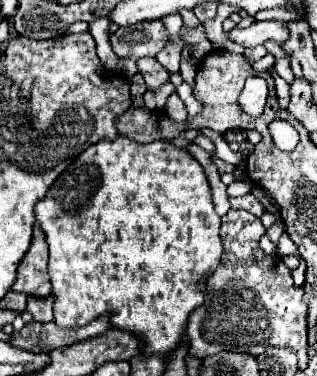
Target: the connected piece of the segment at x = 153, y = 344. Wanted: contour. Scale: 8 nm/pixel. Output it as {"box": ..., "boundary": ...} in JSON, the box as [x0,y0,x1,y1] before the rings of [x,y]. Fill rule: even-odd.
{"box":[34,135,222,355],"boundary":[[[120,135],[114,141],[102,139],[88,147],[80,157],[78,163],[64,169],[64,173],[52,183],[44,199],[40,199],[34,207],[36,213],[36,223],[46,235],[46,243],[50,247],[50,263],[48,263],[48,275],[52,281],[52,295],[54,295],[54,323],[58,327],[82,327],[102,315],[110,315],[110,323],[116,329],[124,329],[128,333],[134,333],[140,337],[142,343],[142,353],[144,355],[170,355],[174,349],[180,347],[184,341],[186,325],[188,325],[188,315],[198,309],[204,303],[204,293],[206,293],[206,283],[210,275],[216,271],[220,257],[222,257],[222,239],[220,239],[220,217],[214,211],[212,205],[212,195],[210,195],[210,185],[204,175],[202,165],[184,149],[178,149],[170,141],[156,141],[156,143],[136,143],[124,135]]]}

